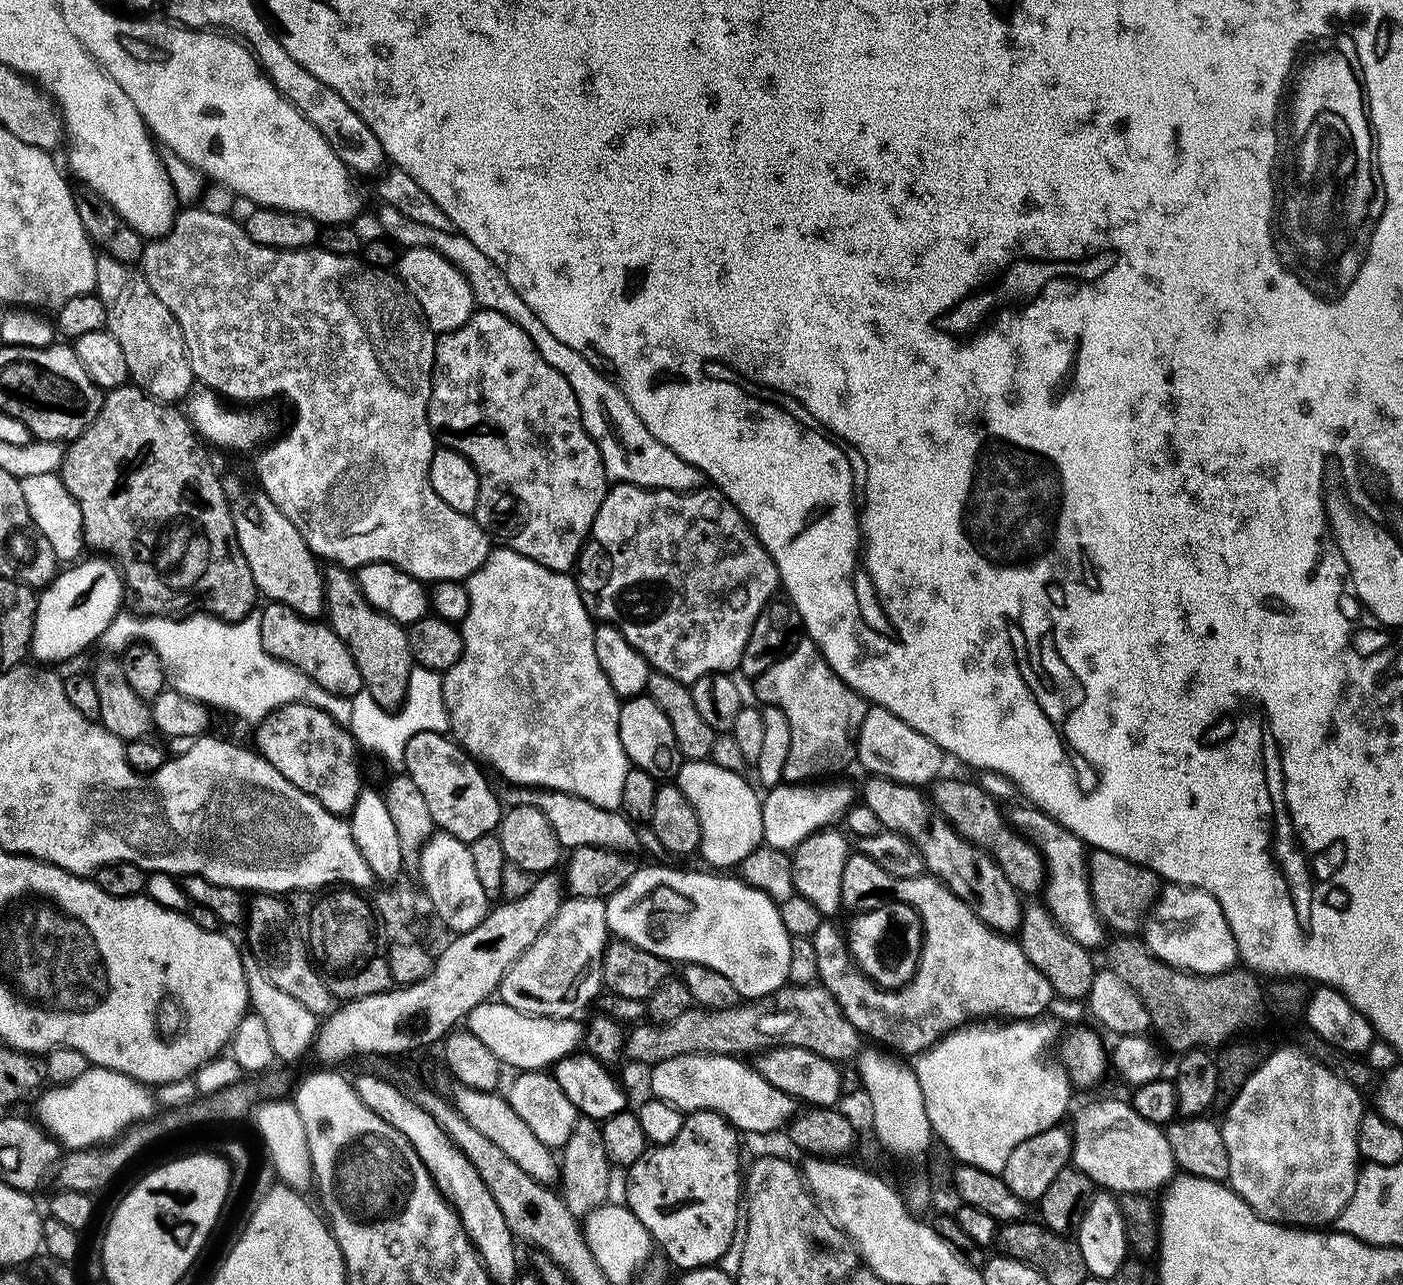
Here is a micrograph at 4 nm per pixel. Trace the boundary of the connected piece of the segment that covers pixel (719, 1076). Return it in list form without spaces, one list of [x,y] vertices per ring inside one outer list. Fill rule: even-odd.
[[[682,1054],[678,1057],[666,1058],[662,1062],[651,1065],[648,1084],[652,1087],[651,1095],[679,1108],[681,1112],[701,1112],[710,1110],[722,1114],[728,1123],[741,1133],[772,1132],[775,1128],[783,1129],[798,1111],[797,1101],[790,1094],[770,1086],[762,1074],[758,1074],[751,1063],[738,1056],[711,1056],[710,1054]]]

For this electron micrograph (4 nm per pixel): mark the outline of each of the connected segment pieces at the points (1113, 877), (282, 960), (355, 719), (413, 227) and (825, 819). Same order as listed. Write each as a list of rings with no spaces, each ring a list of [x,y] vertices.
[[[1097,848],[1088,858],[1088,877],[1094,906],[1105,925],[1111,931],[1113,928],[1113,933],[1136,934],[1145,927],[1144,919],[1146,921],[1149,919],[1162,887],[1162,881],[1155,872],[1118,854],[1110,854],[1106,850]]]
[[[256,894],[251,897],[246,908],[248,944],[252,947],[249,948],[250,954],[258,962],[262,974],[270,978],[278,990],[302,1002],[302,1006],[306,1006],[306,1010],[310,1010],[316,1017],[327,1017],[334,1007],[333,994],[308,959],[300,931],[292,922],[289,905],[280,900],[283,899],[276,894]]]
[[[413,667],[408,679],[408,693],[404,696],[404,703],[395,710],[389,710],[378,706],[368,693],[361,690],[360,693],[351,697],[350,718],[346,727],[352,733],[357,745],[368,752],[373,752],[380,760],[385,760],[392,770],[399,769],[404,763],[404,751],[406,742],[414,738],[419,732],[442,732],[447,733],[448,711],[444,701],[444,681],[441,673],[431,672],[425,668]]]
[[[381,203],[379,207],[376,220],[384,231],[381,233],[387,239],[404,250],[410,248],[434,250],[446,257],[459,272],[463,272],[466,282],[470,282],[472,297],[476,299],[477,305],[480,308],[494,310],[498,314],[506,314],[510,322],[522,326],[522,330],[526,330],[534,346],[538,346],[538,354],[542,354],[542,358],[549,362],[550,366],[567,378],[575,397],[578,398],[584,429],[598,445],[602,454],[603,466],[609,481],[638,485],[640,488],[662,488],[671,492],[695,492],[705,487],[706,477],[701,471],[696,466],[690,466],[654,438],[638,414],[634,413],[629,400],[611,379],[590,365],[583,354],[570,350],[570,346],[558,342],[558,338],[554,338],[554,334],[546,330],[546,326],[538,319],[538,314],[534,314],[534,310],[530,310],[530,306],[522,302],[514,286],[506,282],[506,274],[502,274],[502,270],[498,270],[498,266],[494,266],[494,262],[490,262],[490,258],[486,258],[486,254],[482,254],[482,250],[478,250],[478,246],[474,246],[470,238],[466,238],[451,227],[438,230],[437,227],[412,221],[394,206]]]
[[[781,782],[769,788],[762,796],[763,843],[770,848],[794,850],[810,834],[835,825],[836,819],[843,817],[854,803],[852,788],[848,784],[828,784],[824,782],[801,782],[789,784]]]

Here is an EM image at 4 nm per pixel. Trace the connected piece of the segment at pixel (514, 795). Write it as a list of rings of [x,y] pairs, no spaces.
[[[508,786],[505,789],[505,792],[502,792],[505,805],[533,805],[546,816],[546,822],[550,822],[561,849],[598,846],[599,848],[612,848],[615,852],[632,854],[640,844],[639,838],[636,837],[637,825],[615,808],[599,808],[594,806],[594,802],[586,802],[586,798],[578,798],[565,792],[533,790],[523,786]]]

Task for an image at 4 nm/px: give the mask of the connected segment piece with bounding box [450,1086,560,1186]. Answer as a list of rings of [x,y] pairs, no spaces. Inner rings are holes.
[[[461,1086],[455,1090],[457,1092],[450,1096],[451,1103],[460,1111],[462,1118],[466,1118],[470,1126],[474,1126],[474,1130],[479,1130],[484,1137],[490,1138],[494,1146],[500,1147],[517,1166],[522,1166],[522,1170],[526,1170],[526,1174],[530,1174],[530,1178],[534,1178],[539,1184],[552,1186],[559,1181],[560,1162],[557,1153],[538,1142],[530,1126],[526,1126],[526,1122],[522,1122],[522,1118],[514,1114],[514,1106],[510,1106],[508,1099],[499,1091],[483,1092]]]

